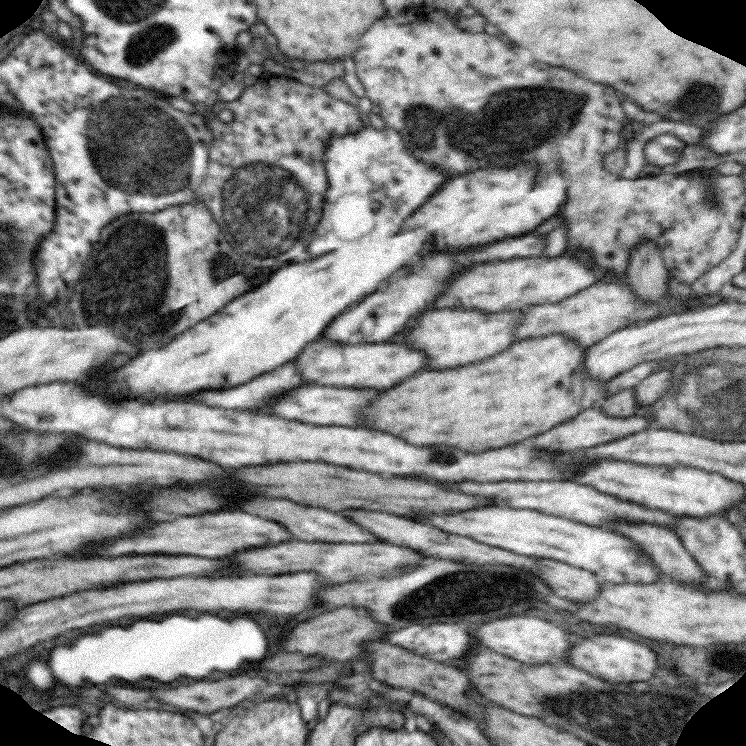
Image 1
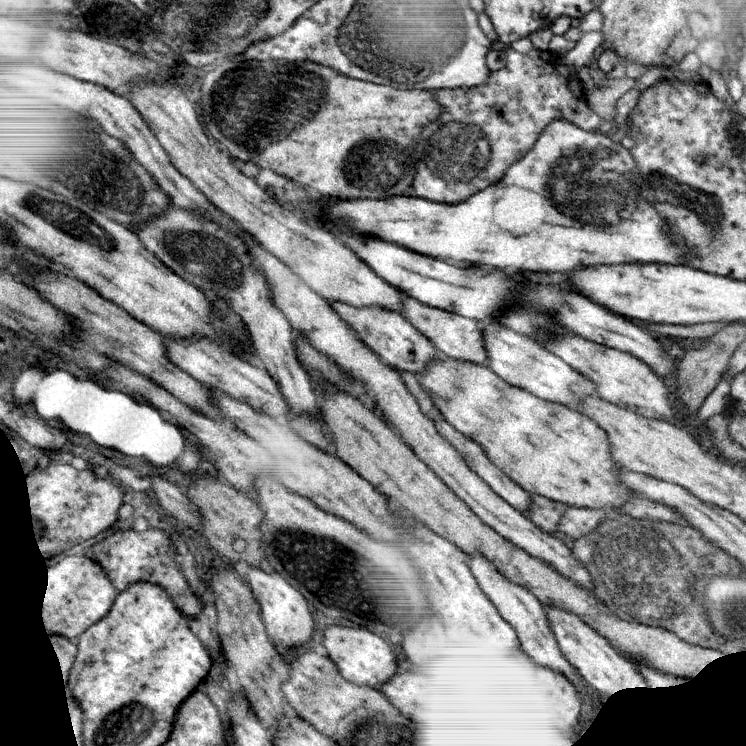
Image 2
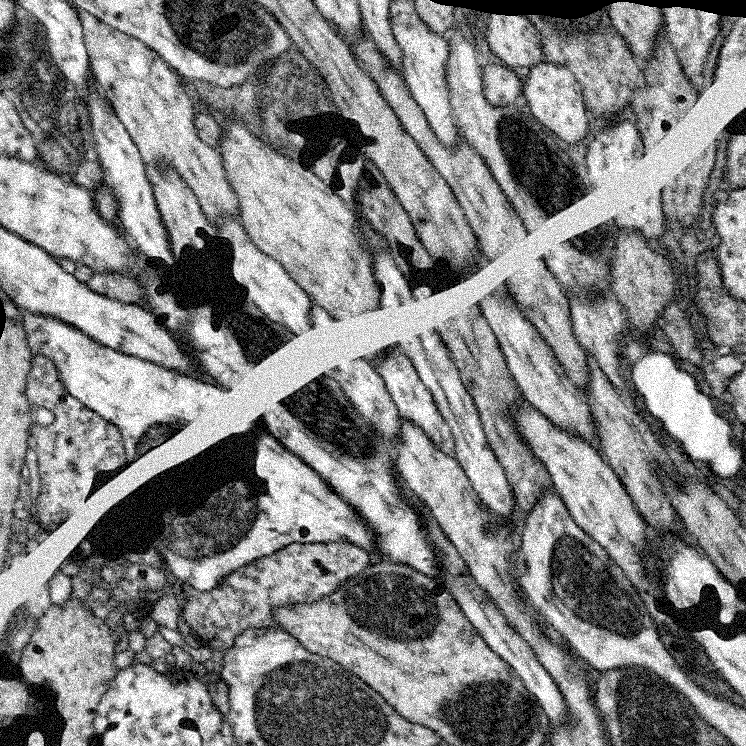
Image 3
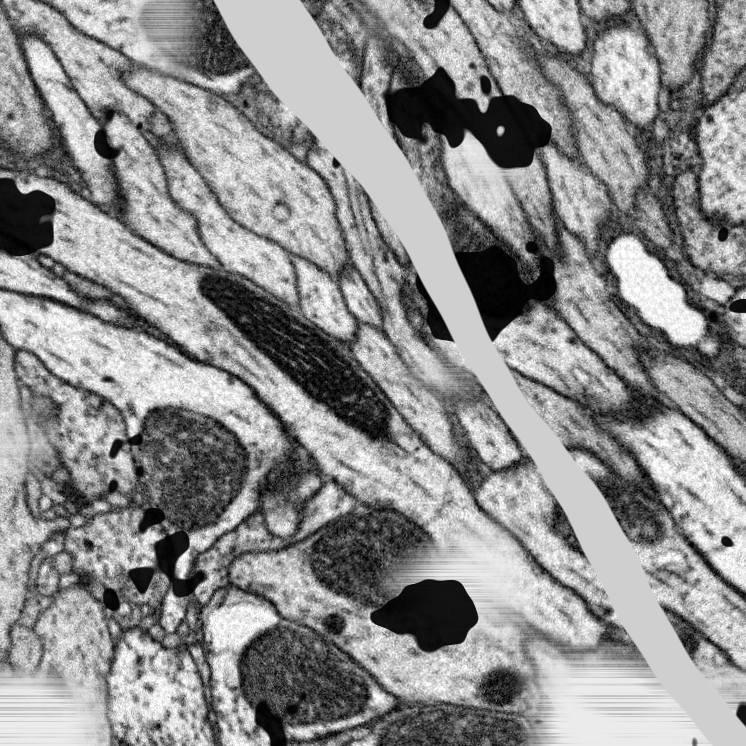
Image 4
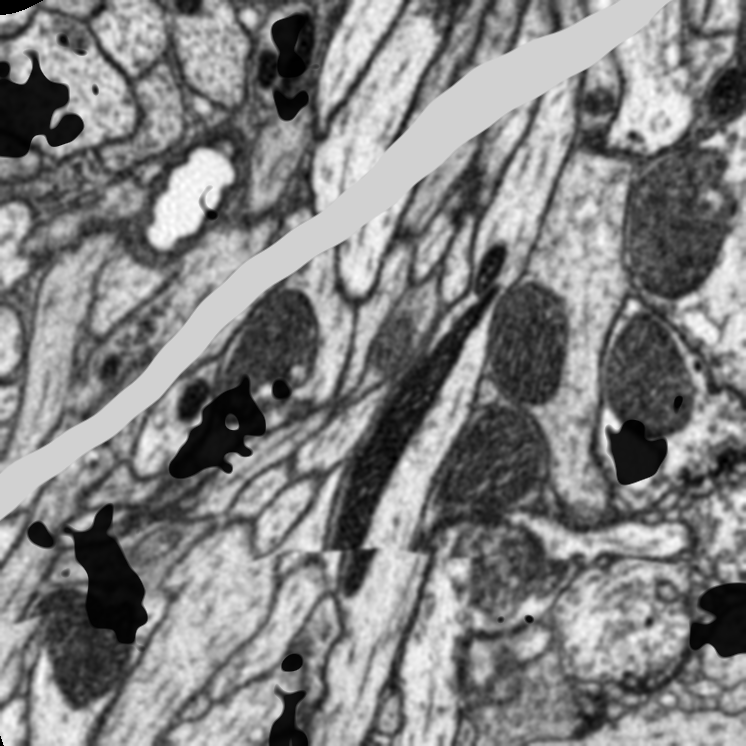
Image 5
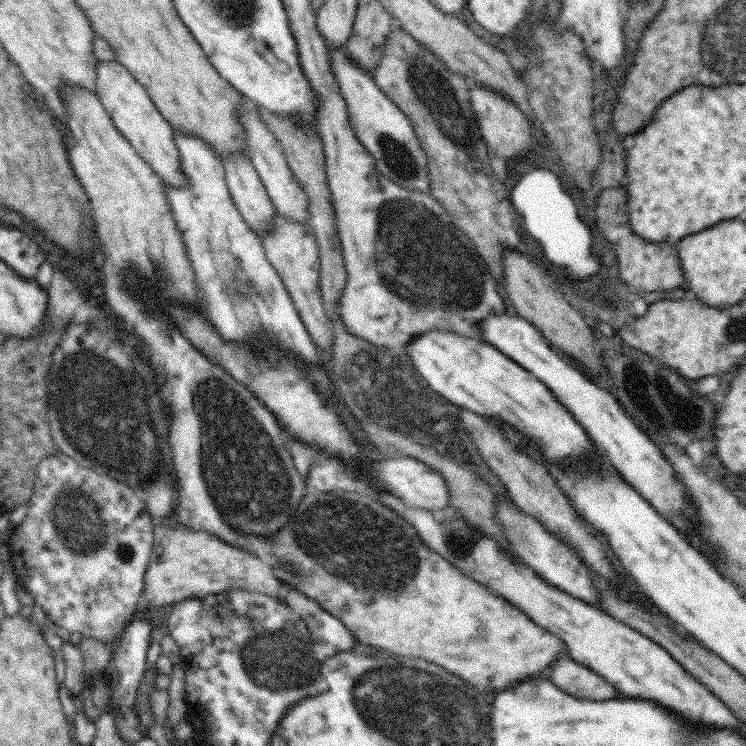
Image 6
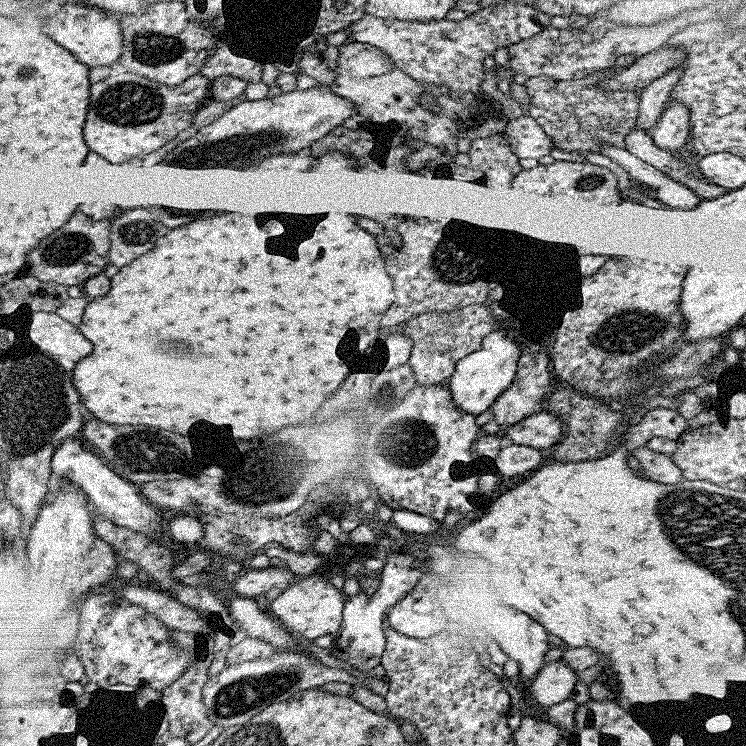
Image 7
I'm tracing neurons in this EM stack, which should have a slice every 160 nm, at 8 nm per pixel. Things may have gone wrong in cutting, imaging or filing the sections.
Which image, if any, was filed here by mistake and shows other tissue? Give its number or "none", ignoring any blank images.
7

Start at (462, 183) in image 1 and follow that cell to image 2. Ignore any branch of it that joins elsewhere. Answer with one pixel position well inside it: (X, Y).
(680, 294)

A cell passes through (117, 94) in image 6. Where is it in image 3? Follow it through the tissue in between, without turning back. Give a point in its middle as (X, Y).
(263, 281)

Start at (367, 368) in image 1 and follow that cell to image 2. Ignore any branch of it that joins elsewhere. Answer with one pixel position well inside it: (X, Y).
(458, 336)

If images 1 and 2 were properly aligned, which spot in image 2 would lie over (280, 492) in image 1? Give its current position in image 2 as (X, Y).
(255, 338)

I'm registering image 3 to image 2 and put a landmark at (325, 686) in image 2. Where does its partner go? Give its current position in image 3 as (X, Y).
(613, 106)

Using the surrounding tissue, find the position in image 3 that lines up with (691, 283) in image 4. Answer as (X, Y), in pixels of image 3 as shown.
(686, 358)

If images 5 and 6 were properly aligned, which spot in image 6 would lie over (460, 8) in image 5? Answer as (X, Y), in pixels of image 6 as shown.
(662, 589)

